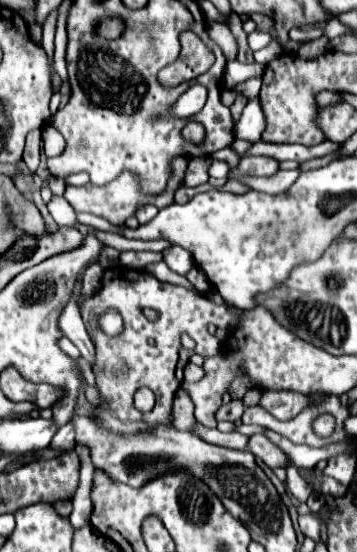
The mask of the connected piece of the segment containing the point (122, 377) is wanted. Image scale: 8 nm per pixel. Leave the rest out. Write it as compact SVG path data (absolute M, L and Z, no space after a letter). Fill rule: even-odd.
M123 264L111 266L103 272L101 288L95 294L91 294L83 300L81 310L91 310L91 314L87 316L87 330L89 330L89 336L91 336L93 344L95 344L95 366L93 366L95 388L107 400L105 406L97 406L93 410L91 418L95 420L95 424L99 424L101 428L105 428L109 432L115 432L115 434L137 434L137 432L149 432L149 428L155 428L155 426L171 426L171 422L173 422L173 416L171 416L173 398L175 398L177 388L181 386L181 374L183 374L183 368L181 368L181 362L179 362L181 360L181 334L189 334L195 340L195 352L197 354L213 356L213 354L221 352L221 342L207 332L207 324L215 324L219 328L235 328L235 324L237 324L237 316L229 312L229 304L217 306L205 294L193 294L191 290L187 290L183 286L167 284L167 282L157 280L147 270L127 268ZM107 306L119 306L119 314L123 318L123 332L121 332L119 338L107 336L99 326L99 314ZM143 308L155 308L159 312L159 320L149 322L141 312ZM149 338L155 338L155 344L149 344ZM141 386L151 388L153 394L155 394L155 400L157 400L155 408L147 414L139 412L133 406L133 394Z

